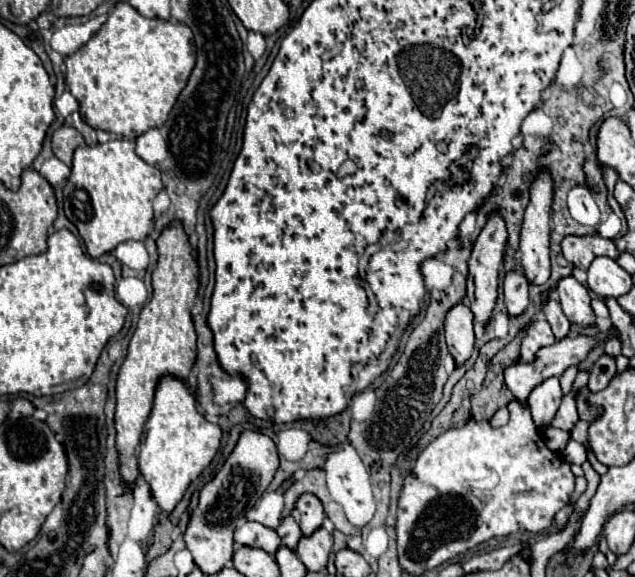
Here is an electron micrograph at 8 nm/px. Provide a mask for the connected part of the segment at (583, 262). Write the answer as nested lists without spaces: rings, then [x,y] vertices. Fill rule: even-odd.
[[[569,235],[561,243],[563,255],[579,269],[587,271],[591,261],[597,255],[609,255],[611,259],[619,257],[619,251],[611,239],[603,239],[599,235],[587,235],[587,237],[575,237]]]

